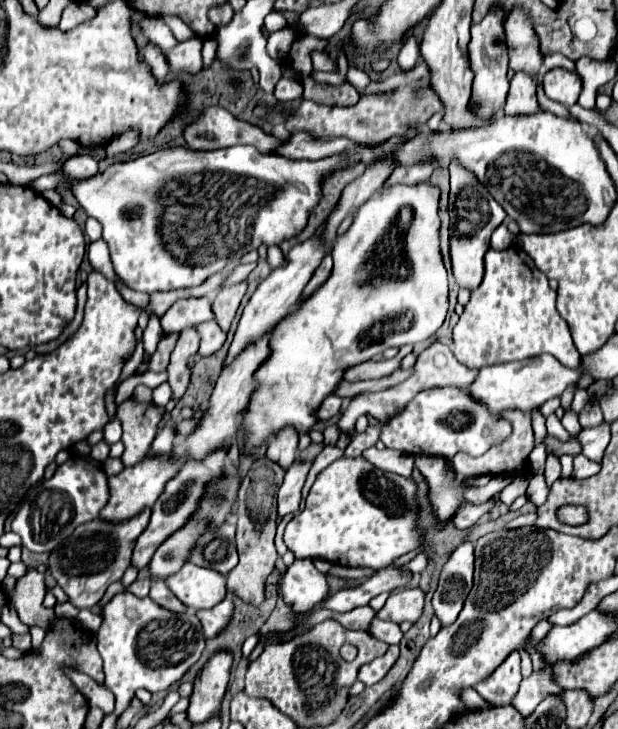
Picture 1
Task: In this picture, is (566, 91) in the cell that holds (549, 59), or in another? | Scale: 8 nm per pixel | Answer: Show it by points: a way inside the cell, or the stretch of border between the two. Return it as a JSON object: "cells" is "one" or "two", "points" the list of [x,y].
{"cells":"two","points":[[544,70],[550,71],[554,68],[565,68],[566,70],[575,71]]}

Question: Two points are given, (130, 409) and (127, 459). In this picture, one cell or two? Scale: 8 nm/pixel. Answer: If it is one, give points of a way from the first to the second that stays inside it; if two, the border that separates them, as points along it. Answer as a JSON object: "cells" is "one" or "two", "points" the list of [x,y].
{"cells":"one","points":[[139,451]]}

